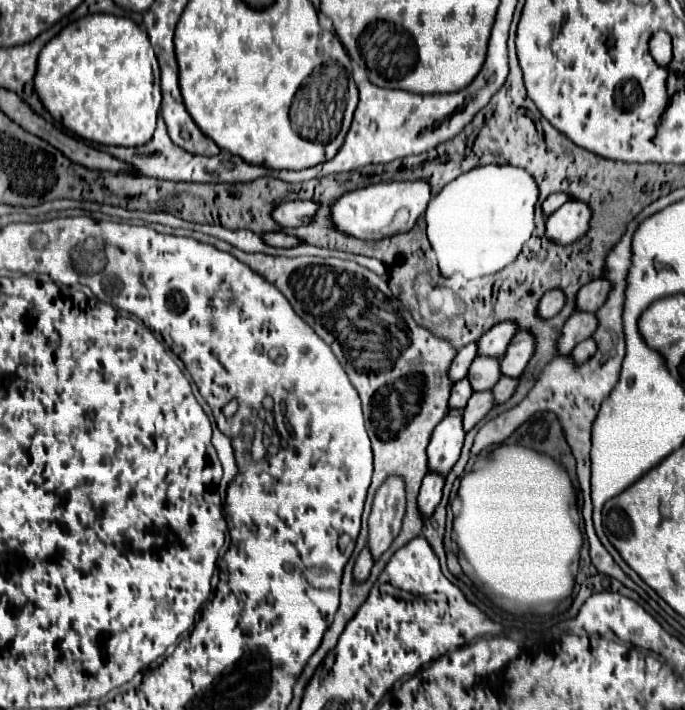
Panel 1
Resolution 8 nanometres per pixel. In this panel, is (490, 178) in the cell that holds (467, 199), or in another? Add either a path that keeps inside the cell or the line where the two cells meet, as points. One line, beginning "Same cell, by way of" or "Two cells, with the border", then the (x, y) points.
Same cell, by way of (479, 189)

